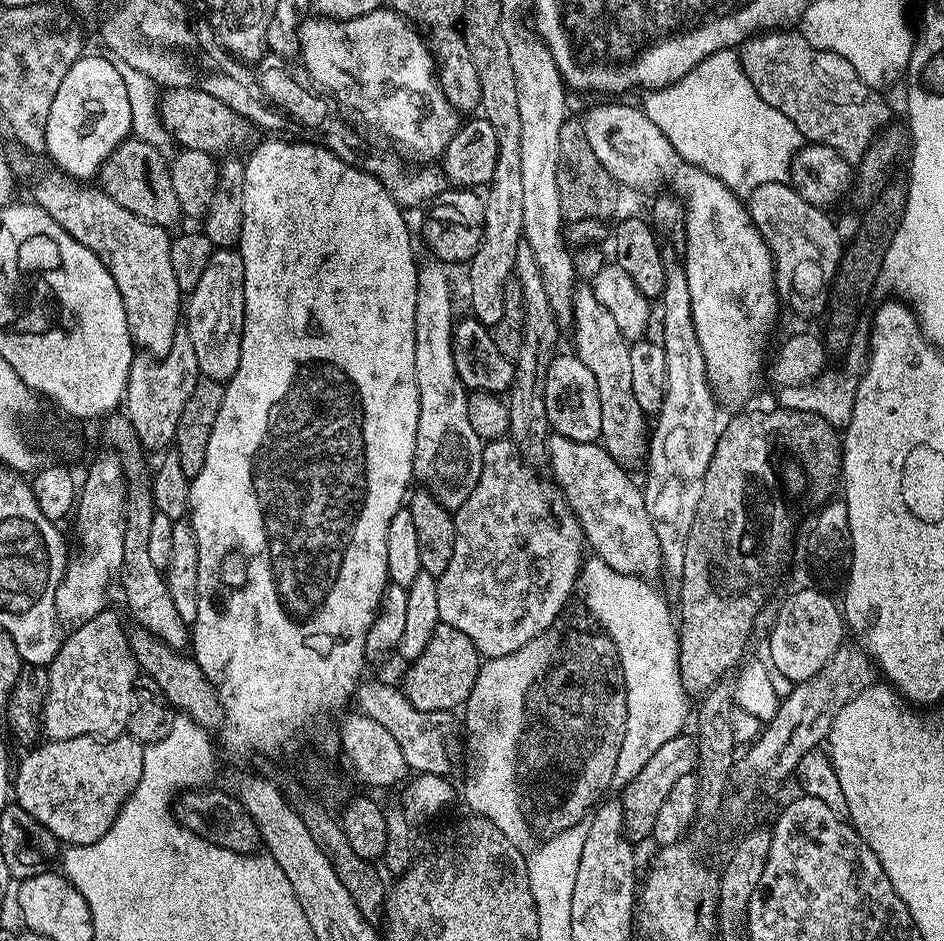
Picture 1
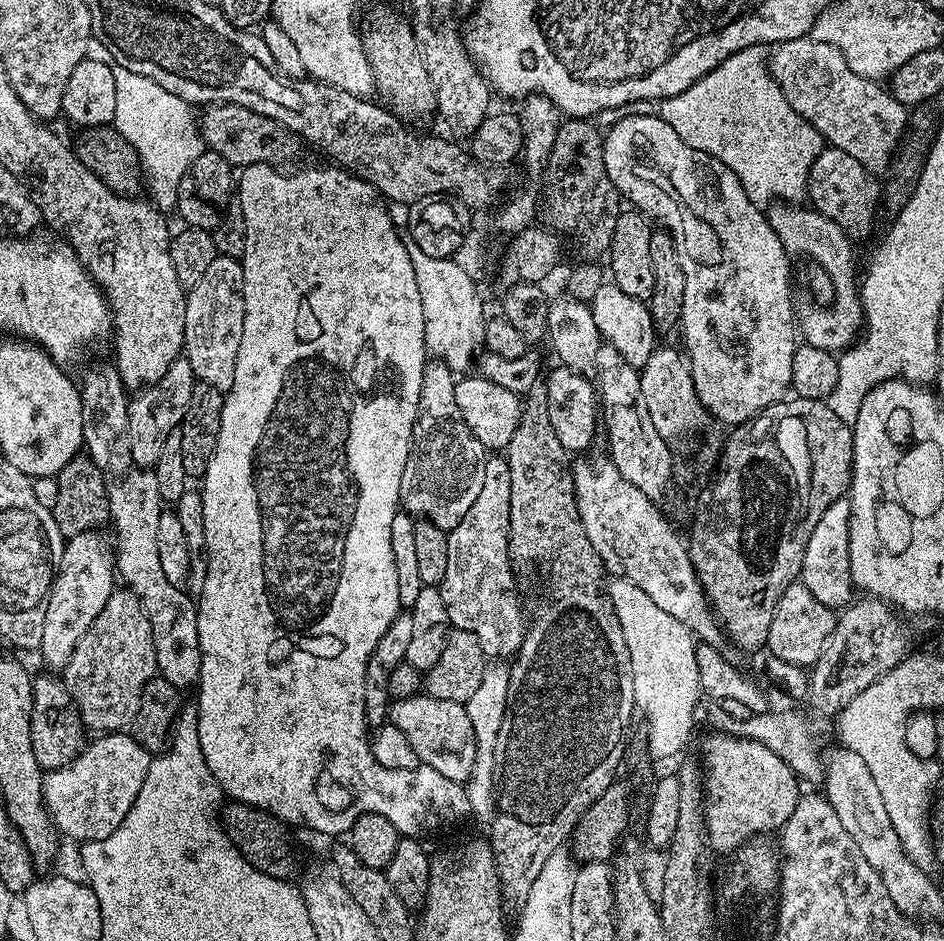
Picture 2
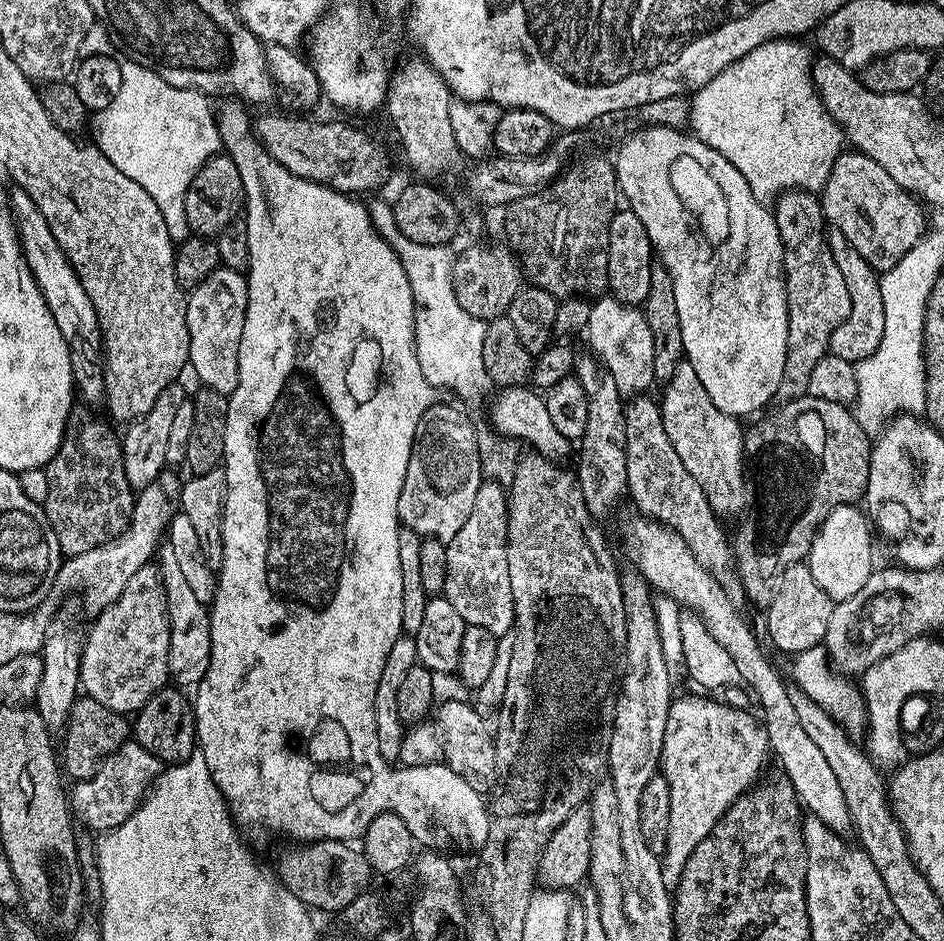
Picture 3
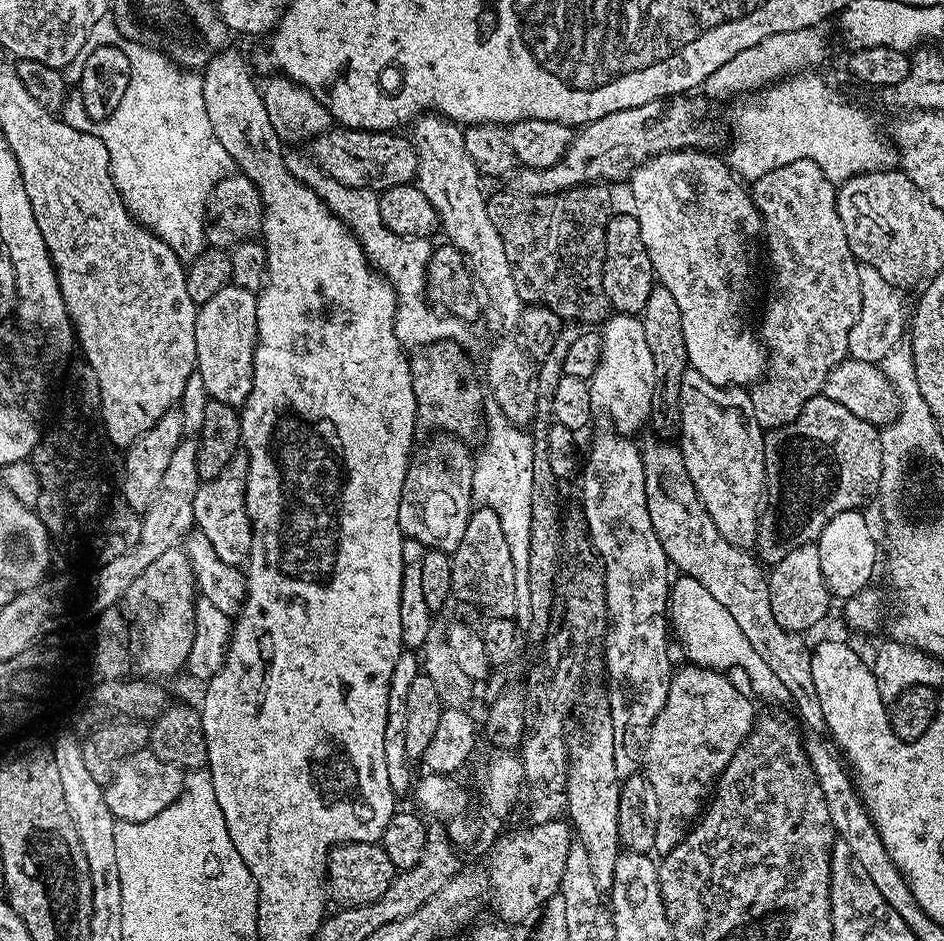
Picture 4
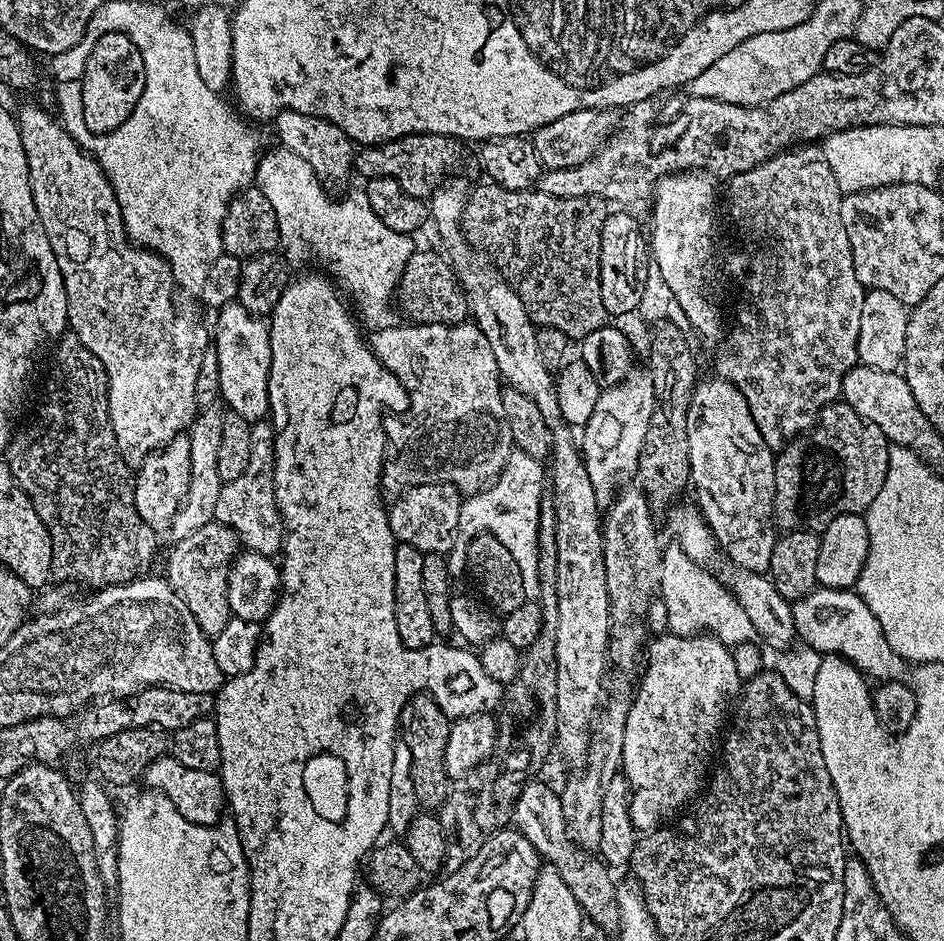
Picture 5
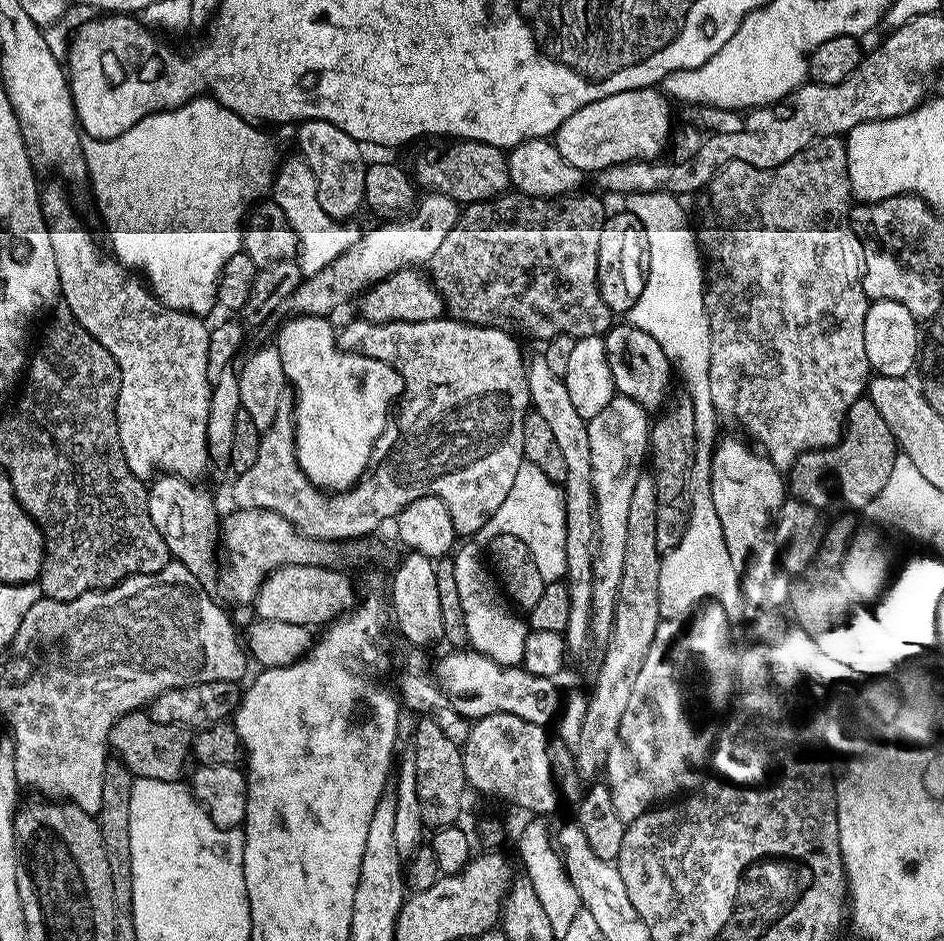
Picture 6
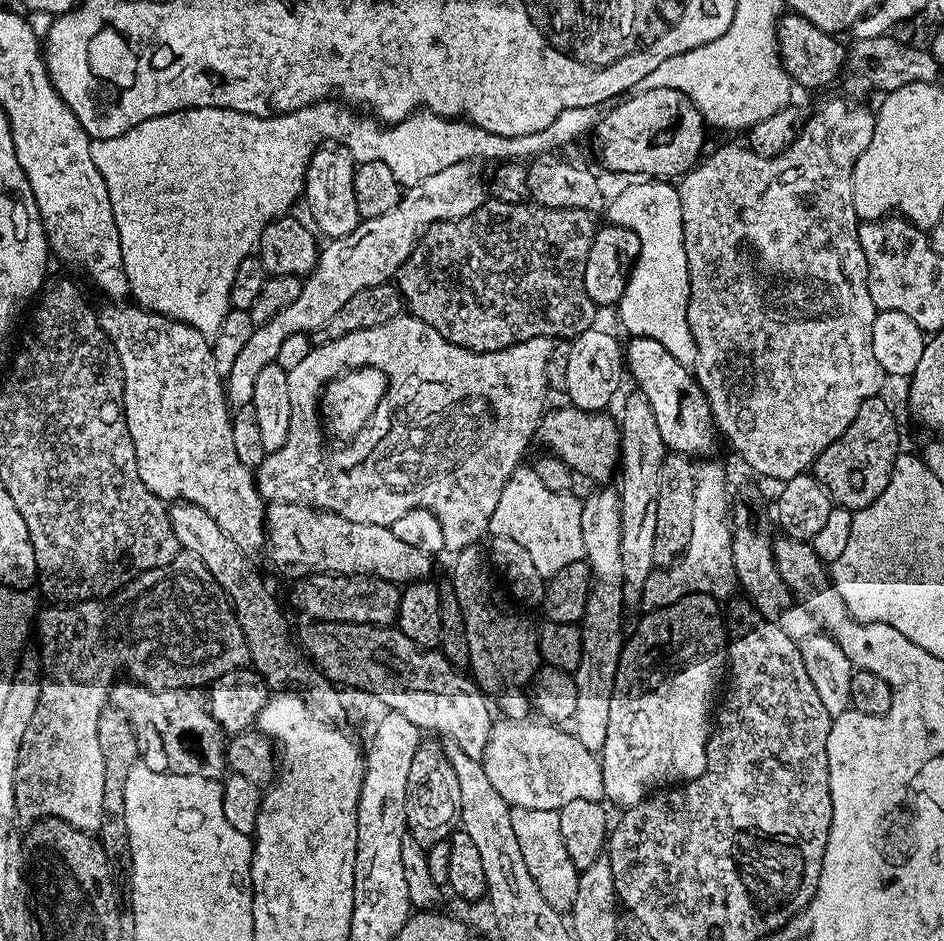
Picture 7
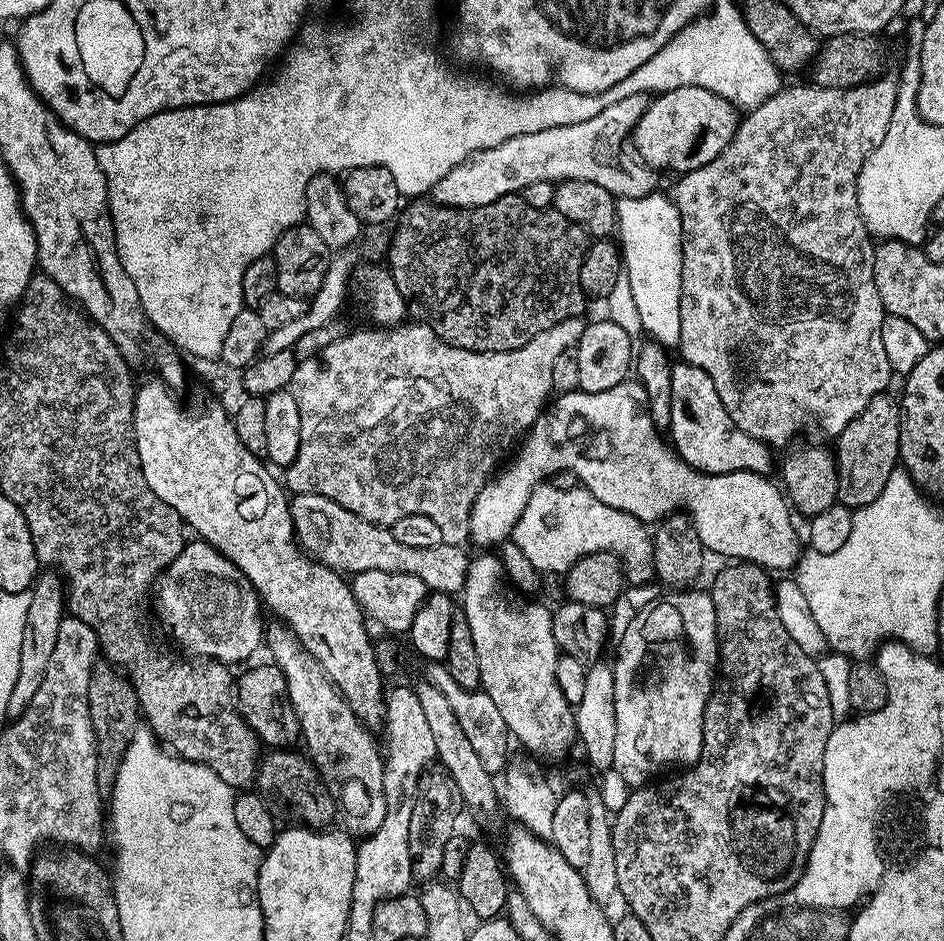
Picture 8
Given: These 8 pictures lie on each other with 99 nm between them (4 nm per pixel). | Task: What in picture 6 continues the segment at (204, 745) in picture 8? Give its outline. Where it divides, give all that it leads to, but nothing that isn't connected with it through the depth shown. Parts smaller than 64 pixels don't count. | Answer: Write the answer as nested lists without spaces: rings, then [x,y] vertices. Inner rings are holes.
[[[144,710],[127,712],[122,718],[118,718],[108,735],[108,746],[115,759],[123,762],[133,777],[142,780],[179,781],[184,767],[190,761],[189,733],[177,724],[154,722]]]

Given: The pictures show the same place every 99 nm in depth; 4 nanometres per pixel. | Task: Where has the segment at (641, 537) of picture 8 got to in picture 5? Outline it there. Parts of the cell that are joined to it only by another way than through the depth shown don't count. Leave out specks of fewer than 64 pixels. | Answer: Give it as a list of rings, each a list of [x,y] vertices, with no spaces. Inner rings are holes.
[[[514,450],[508,456],[506,466],[488,487],[469,495],[460,510],[460,528],[456,532],[456,545],[447,553],[449,577],[466,568],[468,549],[477,538],[487,534],[491,539],[502,542],[518,562],[525,578],[532,578],[539,570],[539,503],[546,493],[546,468],[530,454]]]

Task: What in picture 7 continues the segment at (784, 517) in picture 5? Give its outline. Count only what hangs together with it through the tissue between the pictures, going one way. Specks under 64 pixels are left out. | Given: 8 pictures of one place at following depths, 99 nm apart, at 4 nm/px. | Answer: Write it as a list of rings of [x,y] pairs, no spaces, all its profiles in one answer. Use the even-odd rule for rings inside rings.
[[[883,395],[871,396],[866,402],[862,402],[854,422],[850,422],[848,429],[833,444],[826,446],[822,454],[818,454],[814,465],[815,478],[824,484],[839,507],[855,510],[870,506],[878,498],[878,494],[886,490],[886,482],[890,482],[892,467],[902,445],[900,445],[900,432],[896,429],[896,416],[884,399]]]

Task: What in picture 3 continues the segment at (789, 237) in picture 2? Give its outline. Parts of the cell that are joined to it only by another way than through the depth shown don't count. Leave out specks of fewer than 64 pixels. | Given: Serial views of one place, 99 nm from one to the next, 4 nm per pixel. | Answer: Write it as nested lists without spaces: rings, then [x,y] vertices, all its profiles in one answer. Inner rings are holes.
[[[832,228],[827,233],[827,238],[834,254],[834,262],[838,262],[842,278],[846,278],[846,290],[850,290],[850,314],[846,322],[842,322],[838,330],[834,330],[828,347],[831,355],[846,358],[849,362],[865,360],[870,358],[870,354],[874,354],[874,350],[878,350],[878,342],[882,342],[882,330],[886,326],[886,310],[882,310],[880,276],[877,269],[871,268],[866,258],[862,258],[862,254],[858,254],[858,250],[854,250],[850,242],[846,242],[842,230]]]

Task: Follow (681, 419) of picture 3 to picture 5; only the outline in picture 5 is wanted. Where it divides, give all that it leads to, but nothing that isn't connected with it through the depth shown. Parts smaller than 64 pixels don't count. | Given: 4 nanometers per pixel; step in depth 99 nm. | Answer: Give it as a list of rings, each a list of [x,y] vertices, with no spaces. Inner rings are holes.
[[[701,379],[692,391],[692,401],[688,411],[688,437],[690,438],[691,483],[696,484],[696,500],[700,503],[699,515],[716,538],[719,551],[726,552],[737,564],[737,569],[764,574],[768,572],[770,558],[778,539],[778,529],[774,523],[772,499],[774,498],[774,470],[776,458],[772,449],[762,438],[746,398],[728,380]]]

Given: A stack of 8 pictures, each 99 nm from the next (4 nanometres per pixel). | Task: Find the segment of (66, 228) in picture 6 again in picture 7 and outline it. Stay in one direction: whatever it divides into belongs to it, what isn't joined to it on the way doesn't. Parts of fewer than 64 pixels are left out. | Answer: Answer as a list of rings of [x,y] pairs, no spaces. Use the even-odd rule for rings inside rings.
[[[108,306],[98,312],[98,323],[100,329],[104,331],[112,349],[116,352],[118,362],[122,366],[122,378],[124,379],[124,421],[129,428],[130,438],[134,446],[136,455],[136,465],[140,480],[146,486],[146,490],[153,492],[160,500],[165,502],[183,502],[198,506],[222,526],[222,534],[226,534],[232,541],[239,546],[246,554],[253,554],[265,547],[266,544],[266,502],[261,498],[260,491],[256,488],[256,477],[253,469],[242,466],[238,462],[238,454],[234,454],[234,434],[232,433],[232,417],[230,406],[226,401],[226,384],[214,370],[212,361],[212,345],[209,337],[203,336],[198,330],[194,330],[189,324],[183,324],[177,320],[171,320],[168,316],[163,316],[157,312],[149,312],[147,308],[131,306],[132,308],[120,308],[124,306]]]

